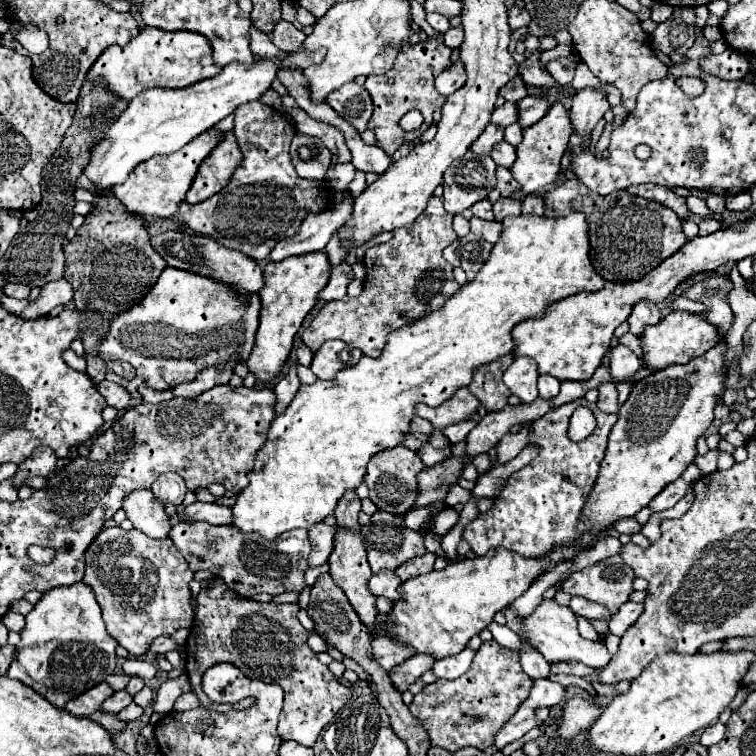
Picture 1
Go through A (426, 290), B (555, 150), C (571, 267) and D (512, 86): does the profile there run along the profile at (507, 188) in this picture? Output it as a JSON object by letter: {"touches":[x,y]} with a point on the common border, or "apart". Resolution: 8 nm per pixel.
{"A":"apart","B":{"touches":[515,178]},"C":"apart","D":"apart"}

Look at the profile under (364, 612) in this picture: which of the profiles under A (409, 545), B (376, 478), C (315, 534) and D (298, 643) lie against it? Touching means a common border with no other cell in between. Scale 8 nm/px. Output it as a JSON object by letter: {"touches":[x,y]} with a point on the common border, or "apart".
{"A":{"touches":[366,552]},"B":"apart","C":{"touches":[333,545]},"D":"apart"}

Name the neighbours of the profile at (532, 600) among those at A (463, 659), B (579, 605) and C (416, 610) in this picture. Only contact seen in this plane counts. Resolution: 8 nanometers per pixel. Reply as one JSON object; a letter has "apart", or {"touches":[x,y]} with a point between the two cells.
{"A":"apart","B":"apart","C":{"touches":[539,576]}}

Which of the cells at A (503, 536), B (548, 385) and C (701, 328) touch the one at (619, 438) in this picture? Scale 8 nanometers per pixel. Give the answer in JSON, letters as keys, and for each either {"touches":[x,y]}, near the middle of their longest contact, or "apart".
{"A":{"touches":[596,478]},"B":"apart","C":{"touches":[691,359]}}

